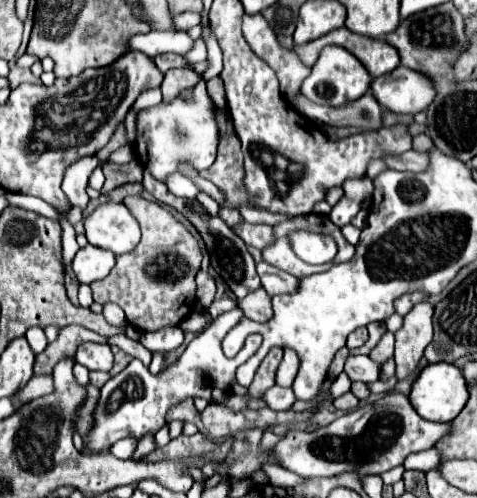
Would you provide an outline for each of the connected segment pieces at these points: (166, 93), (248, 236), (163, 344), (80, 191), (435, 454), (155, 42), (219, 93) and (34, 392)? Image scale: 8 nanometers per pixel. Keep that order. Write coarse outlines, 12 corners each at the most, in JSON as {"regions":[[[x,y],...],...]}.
{"regions":[[[176,68],[161,83],[163,101],[173,101],[181,91],[195,87],[201,75]],[[241,221],[233,231],[251,247],[273,241],[271,225]],[[179,325],[143,333],[149,351],[173,351],[185,339]],[[85,155],[67,167],[63,191],[87,207],[87,181],[99,159]],[[435,447],[410,454],[406,470],[427,472],[435,468],[440,454]],[[181,31],[145,33],[151,57],[173,51],[187,53],[193,39]],[[221,77],[207,81],[215,107],[227,109]],[[35,375],[17,399],[31,399],[55,391],[53,375]]]}

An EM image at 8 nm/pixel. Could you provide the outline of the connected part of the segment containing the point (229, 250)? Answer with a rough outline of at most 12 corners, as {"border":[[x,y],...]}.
{"border":[[143,171],[143,187],[201,233],[211,267],[241,301],[261,287],[247,245],[197,201]]}

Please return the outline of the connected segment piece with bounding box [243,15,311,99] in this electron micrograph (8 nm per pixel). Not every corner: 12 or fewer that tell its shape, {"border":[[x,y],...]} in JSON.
{"border":[[243,15],[251,49],[293,99],[311,69],[277,41],[263,15]]}

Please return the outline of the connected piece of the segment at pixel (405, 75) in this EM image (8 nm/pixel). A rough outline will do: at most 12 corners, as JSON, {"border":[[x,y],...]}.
{"border":[[403,65],[373,79],[371,93],[397,115],[425,111],[431,79]]}

